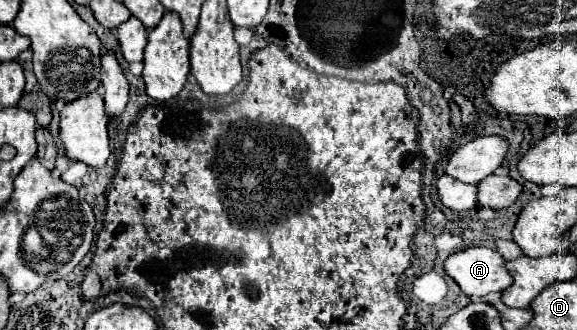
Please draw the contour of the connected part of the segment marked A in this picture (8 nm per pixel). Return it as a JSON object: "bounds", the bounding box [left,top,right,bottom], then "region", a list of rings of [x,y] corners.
{"bounds":[443,247,511,297],"region":[[[467,247],[449,255],[443,261],[443,271],[469,297],[485,297],[511,285],[505,259],[489,247]]]}

